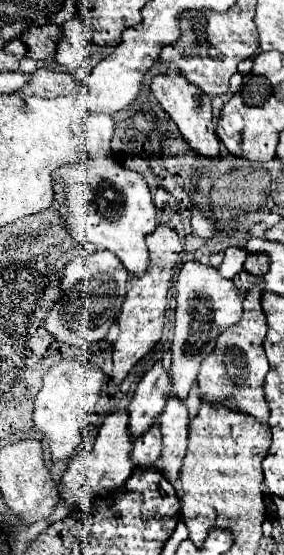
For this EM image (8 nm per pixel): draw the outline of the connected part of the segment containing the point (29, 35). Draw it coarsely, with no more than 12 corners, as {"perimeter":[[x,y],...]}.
{"perimeter":[[59,25],[29,27],[19,37],[27,57],[49,61],[55,55]]}

